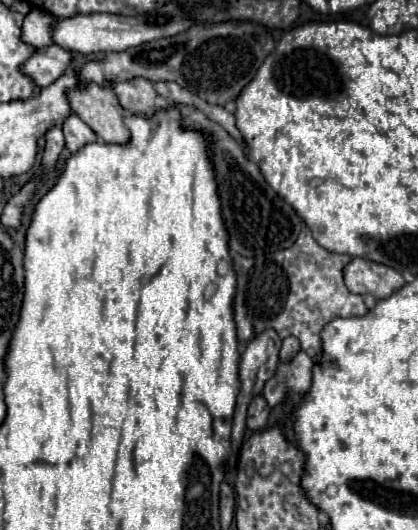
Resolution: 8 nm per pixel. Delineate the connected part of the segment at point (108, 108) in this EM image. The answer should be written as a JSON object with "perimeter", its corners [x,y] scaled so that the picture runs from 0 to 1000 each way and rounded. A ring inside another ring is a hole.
{"perimeter":[[[230,158],[201,170],[163,174],[172,208],[206,230],[239,264],[258,272],[306,272],[311,253],[297,234],[301,208],[268,174],[268,166],[239,166]]]}

